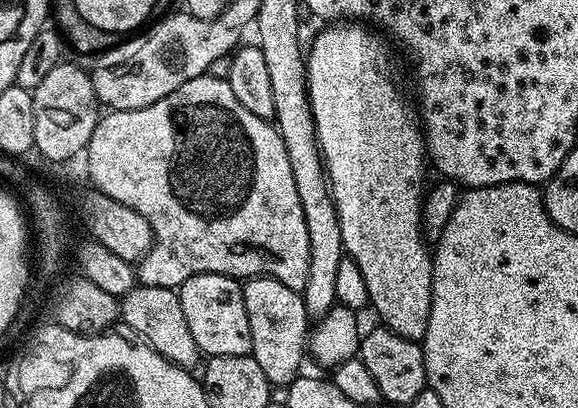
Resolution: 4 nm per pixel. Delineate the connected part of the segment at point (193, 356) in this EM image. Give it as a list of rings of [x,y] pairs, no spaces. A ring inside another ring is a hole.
[[[137,283],[120,300],[120,320],[129,328],[125,328],[129,333],[146,341],[150,347],[158,350],[158,354],[162,354],[162,358],[174,361],[179,368],[192,370],[196,363],[201,363],[202,353],[198,342],[194,342],[194,337],[190,335],[186,317],[182,315],[182,302],[177,289]]]

